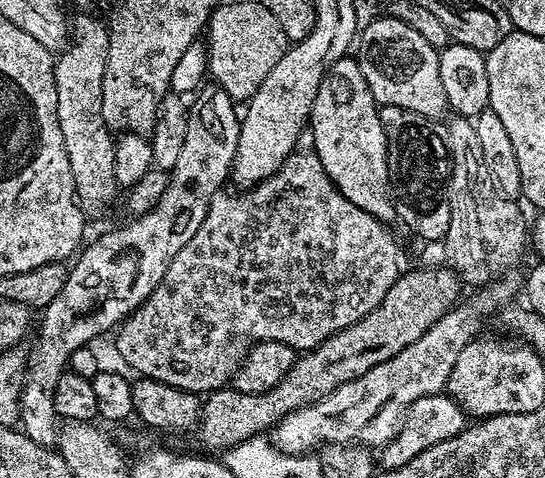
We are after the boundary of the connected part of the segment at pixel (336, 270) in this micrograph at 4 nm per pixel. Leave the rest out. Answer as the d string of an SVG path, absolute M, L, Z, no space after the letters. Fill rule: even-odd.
M314 152L291 154L273 176L269 176L264 182L259 182L242 192L235 193L239 194L223 192L216 197L211 210L201 224L199 237L189 240L189 244L180 252L177 261L169 264L162 284L147 297L142 306L138 306L134 314L130 315L131 326L124 325L118 331L120 334L115 346L119 349L124 364L128 366L126 367L128 371L136 370L134 372L136 375L161 380L165 384L182 390L190 390L191 393L200 396L213 390L222 390L234 379L235 371L243 365L243 359L247 357L247 351L254 343L284 342L286 346L292 346L297 352L316 350L327 338L349 328L349 324L357 324L357 320L373 312L373 308L377 308L377 304L385 300L385 292L389 292L389 288L393 288L393 284L398 280L401 273L399 246L395 243L394 236L387 231L390 229L369 212L357 208L357 204L341 196L341 192L335 187L333 180L329 180L321 160Z

